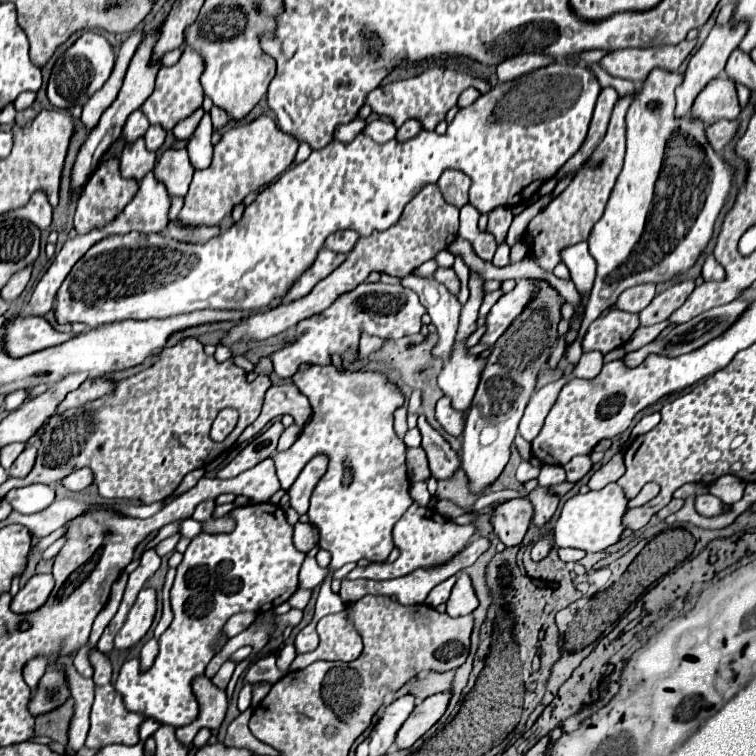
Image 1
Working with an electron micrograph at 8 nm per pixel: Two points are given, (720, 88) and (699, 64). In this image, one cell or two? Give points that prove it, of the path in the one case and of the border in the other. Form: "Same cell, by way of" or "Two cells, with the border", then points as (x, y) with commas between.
Two cells, with the border (691, 115), (692, 106), (698, 94), (711, 81), (724, 74)

